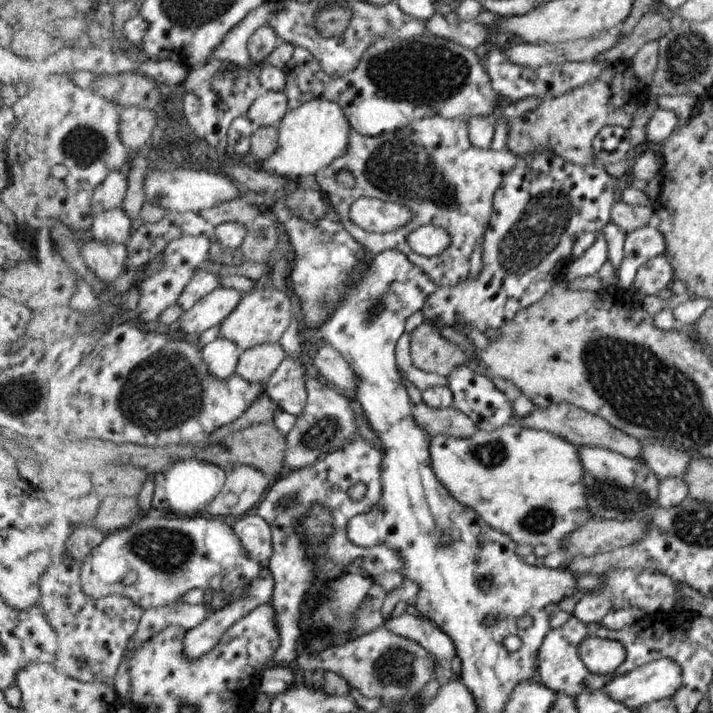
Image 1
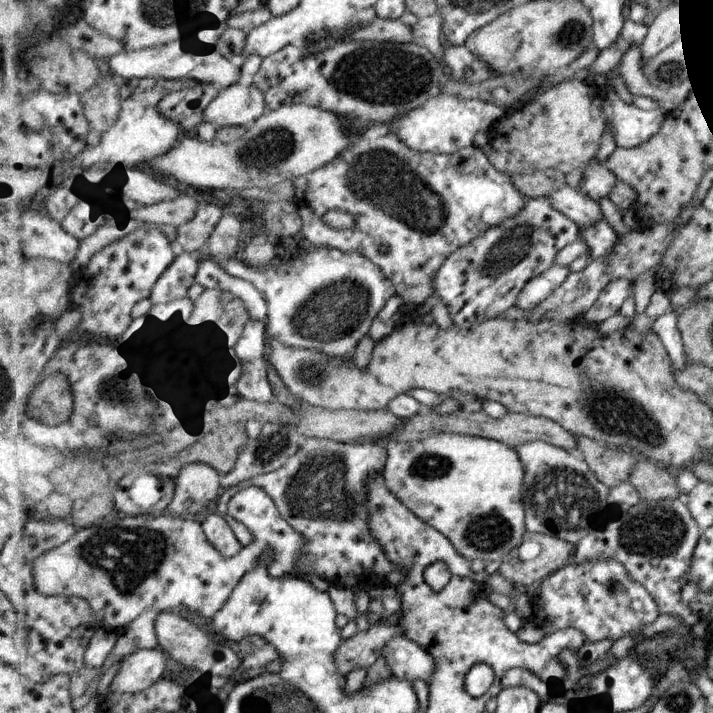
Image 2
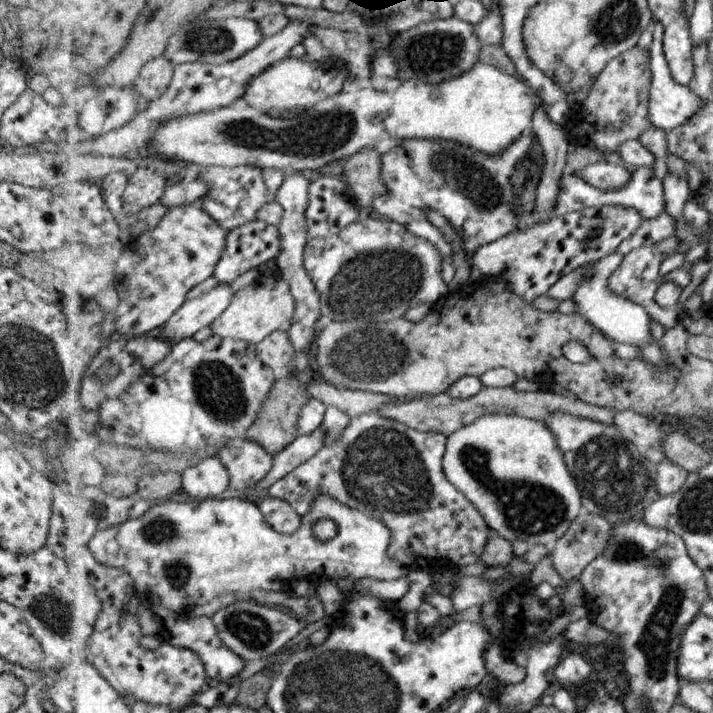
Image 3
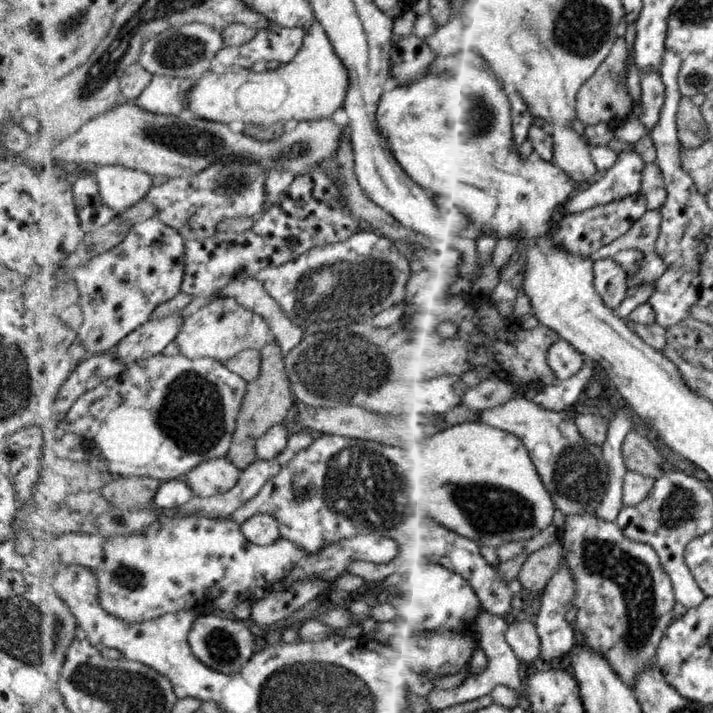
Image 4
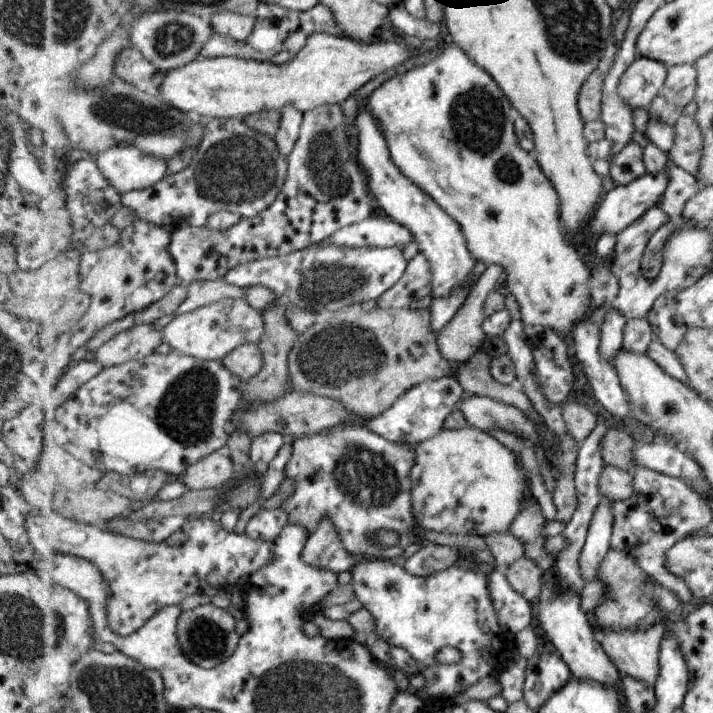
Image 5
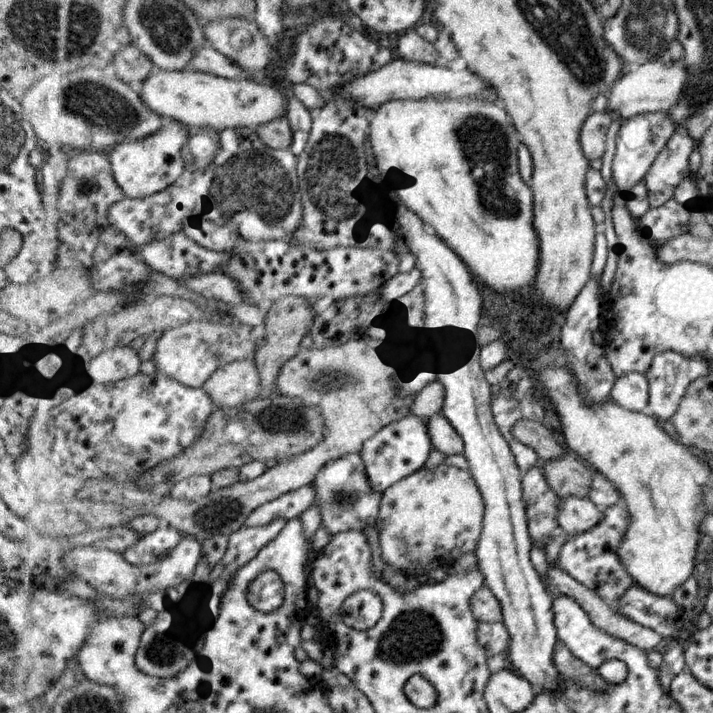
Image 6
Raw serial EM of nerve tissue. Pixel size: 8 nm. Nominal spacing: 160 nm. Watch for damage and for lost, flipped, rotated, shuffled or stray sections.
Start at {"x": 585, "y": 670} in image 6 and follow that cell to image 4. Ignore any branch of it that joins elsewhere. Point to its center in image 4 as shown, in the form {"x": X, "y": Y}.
{"x": 662, "y": 702}

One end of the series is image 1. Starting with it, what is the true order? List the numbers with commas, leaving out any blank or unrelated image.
1, 2, 3, 4, 5, 6

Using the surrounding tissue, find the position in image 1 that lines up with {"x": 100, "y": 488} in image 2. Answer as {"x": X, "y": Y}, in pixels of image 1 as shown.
{"x": 137, "y": 487}

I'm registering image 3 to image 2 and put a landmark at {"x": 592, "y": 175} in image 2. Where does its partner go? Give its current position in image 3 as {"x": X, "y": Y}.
{"x": 650, "y": 159}

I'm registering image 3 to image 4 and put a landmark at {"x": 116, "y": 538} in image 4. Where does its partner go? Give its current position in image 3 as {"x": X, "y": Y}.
{"x": 144, "y": 524}

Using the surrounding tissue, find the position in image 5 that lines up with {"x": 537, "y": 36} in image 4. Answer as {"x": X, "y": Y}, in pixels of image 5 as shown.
{"x": 536, "y": 41}

